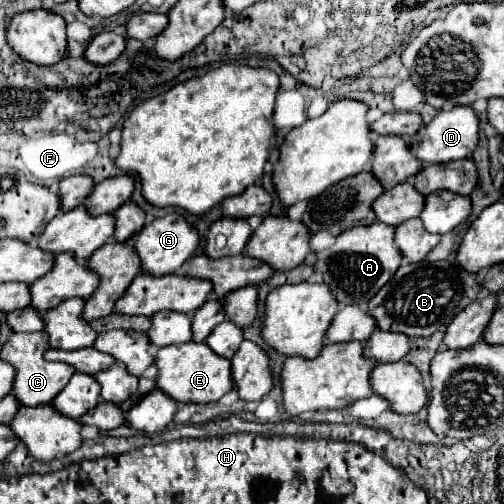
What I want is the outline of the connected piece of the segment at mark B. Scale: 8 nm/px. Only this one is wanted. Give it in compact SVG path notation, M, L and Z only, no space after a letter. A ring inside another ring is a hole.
M419 261L419 263L407 263L397 269L395 277L369 301L367 311L377 319L377 327L381 331L397 331L407 333L409 337L431 337L435 331L447 327L451 319L455 317L455 309L463 297L463 281L459 277L459 271L449 261Z

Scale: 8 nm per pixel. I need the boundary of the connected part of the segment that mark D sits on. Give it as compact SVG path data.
M459 105L451 111L441 111L429 125L425 125L413 139L411 149L423 163L447 163L471 157L479 143L479 117L467 105Z

